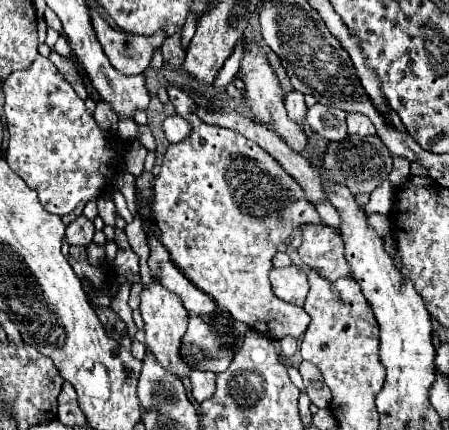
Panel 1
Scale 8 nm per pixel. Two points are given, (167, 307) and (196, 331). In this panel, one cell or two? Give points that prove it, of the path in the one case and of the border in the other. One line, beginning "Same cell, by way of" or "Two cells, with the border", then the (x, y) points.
Two cells, with the border (190, 315), (187, 331), (182, 339), (180, 353), (182, 359), (191, 370)

